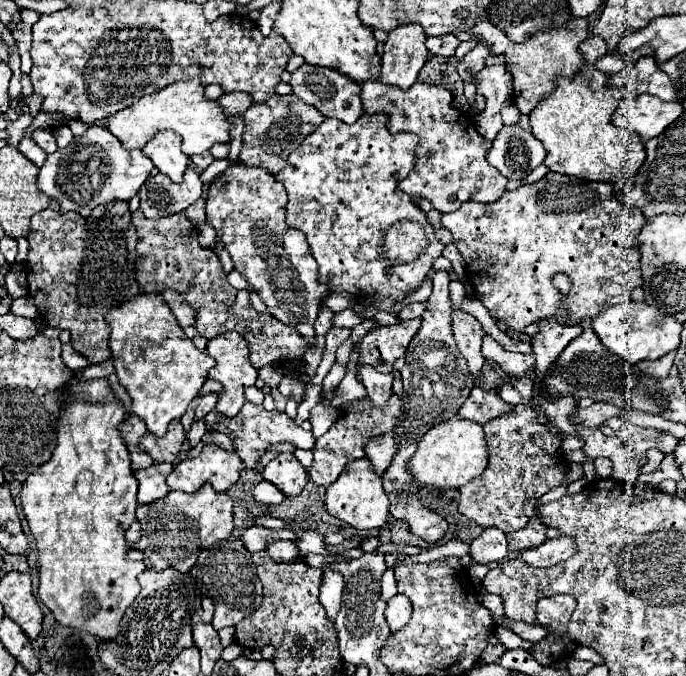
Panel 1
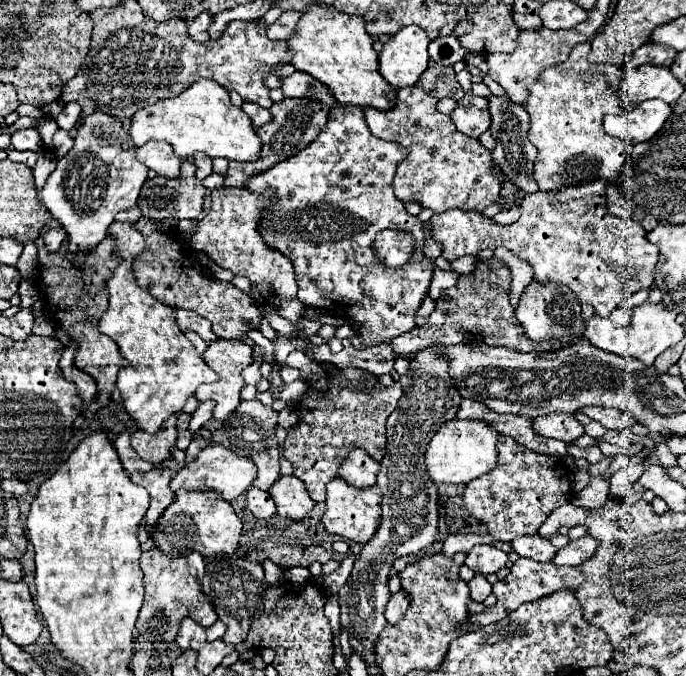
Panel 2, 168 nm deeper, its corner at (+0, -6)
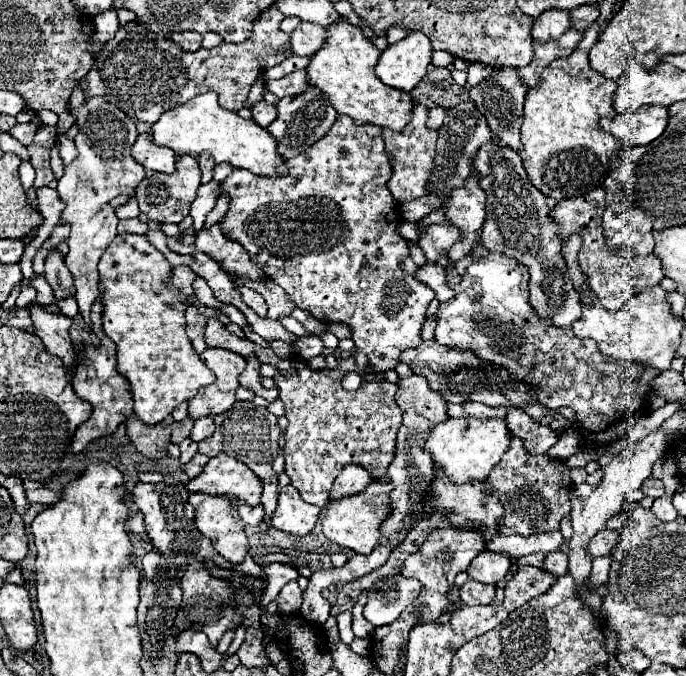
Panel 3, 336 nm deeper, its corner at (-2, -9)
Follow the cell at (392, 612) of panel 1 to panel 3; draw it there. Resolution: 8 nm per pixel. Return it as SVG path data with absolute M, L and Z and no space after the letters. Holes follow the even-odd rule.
M395 574L391 578L379 580L371 590L367 604L363 608L363 616L373 626L385 626L399 618L399 614L411 604L421 592L421 584L415 578L405 578L403 574Z

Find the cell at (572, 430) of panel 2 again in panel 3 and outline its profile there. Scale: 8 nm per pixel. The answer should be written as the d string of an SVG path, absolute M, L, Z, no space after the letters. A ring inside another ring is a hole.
M507 408L507 426L511 436L517 436L523 440L523 446L529 454L545 454L559 438L559 432L551 430L549 426L537 424L529 414L525 414L521 408Z

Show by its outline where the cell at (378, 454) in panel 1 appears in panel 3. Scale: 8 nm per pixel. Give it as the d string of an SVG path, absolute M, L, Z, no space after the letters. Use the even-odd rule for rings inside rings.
M351 464L335 478L331 492L329 492L329 498L341 500L345 496L359 494L359 492L363 492L363 488L367 488L367 484L371 484L371 474L365 468Z

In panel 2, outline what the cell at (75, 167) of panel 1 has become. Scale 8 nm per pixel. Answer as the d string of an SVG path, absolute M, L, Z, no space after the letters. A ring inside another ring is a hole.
M91 113L81 123L73 149L57 161L55 171L39 191L39 201L69 233L71 255L97 245L107 235L107 227L115 221L115 215L137 203L149 169L135 159L133 147L123 149L127 141L129 135L121 121L105 113Z

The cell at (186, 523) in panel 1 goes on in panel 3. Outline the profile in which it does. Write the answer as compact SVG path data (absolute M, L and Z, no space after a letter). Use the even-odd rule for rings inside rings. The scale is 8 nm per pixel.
M191 494L189 496L189 502L191 506L195 508L195 524L199 528L199 532L203 532L205 536L211 538L215 550L225 558L229 560L231 564L241 564L243 558L247 556L249 552L249 546L247 546L247 536L243 532L243 526L235 520L233 516L233 506L231 506L231 500L227 496L211 496L211 494Z

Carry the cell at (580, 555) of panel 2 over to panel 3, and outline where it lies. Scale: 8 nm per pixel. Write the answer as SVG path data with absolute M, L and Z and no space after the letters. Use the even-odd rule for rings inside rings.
M601 530L595 534L595 538L591 540L591 546L589 546L589 552L593 558L597 556L607 556L619 542L621 538L621 532L617 530Z

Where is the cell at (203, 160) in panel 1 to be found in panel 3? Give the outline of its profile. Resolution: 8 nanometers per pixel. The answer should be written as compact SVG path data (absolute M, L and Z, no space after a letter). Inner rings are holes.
M199 154L199 168L201 168L203 184L213 180L213 166L215 166L215 160L211 160L211 154Z

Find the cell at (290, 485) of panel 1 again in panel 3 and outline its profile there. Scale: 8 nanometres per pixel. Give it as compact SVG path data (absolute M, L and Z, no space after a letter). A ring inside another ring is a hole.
M289 484L279 490L279 500L271 518L271 526L293 536L305 536L315 528L319 512L319 506L307 504L297 492L297 488Z

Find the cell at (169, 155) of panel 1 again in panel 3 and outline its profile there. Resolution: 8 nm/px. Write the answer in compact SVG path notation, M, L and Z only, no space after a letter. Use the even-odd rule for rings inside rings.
M149 134L137 136L137 140L131 148L131 156L149 170L157 170L157 172L165 172L165 174L175 170L175 152L153 144L149 140Z

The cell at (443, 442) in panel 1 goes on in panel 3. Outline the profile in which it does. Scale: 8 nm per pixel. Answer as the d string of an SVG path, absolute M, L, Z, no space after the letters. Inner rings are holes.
M449 418L441 424L435 426L427 440L427 452L439 464L445 474L449 476L451 482L463 484L471 478L475 480L487 480L489 472L499 464L501 456L509 448L511 434L507 430L507 424L503 418L489 418L489 420L479 420L479 418Z

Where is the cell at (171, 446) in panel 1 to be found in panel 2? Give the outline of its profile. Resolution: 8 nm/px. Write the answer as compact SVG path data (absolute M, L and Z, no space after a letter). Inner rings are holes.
M169 417L169 421L165 421L165 425L161 427L159 433L149 435L141 429L137 429L137 433L131 435L131 445L133 449L139 453L141 459L159 465L163 463L175 447L177 441L177 429L175 429L175 417Z

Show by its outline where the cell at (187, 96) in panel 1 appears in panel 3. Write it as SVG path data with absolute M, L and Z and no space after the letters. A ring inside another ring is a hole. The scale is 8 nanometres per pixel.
M205 92L195 96L193 100L167 110L159 122L153 124L153 142L159 146L167 146L177 156L191 154L199 156L201 152L209 152L215 162L227 162L235 168L249 170L257 176L287 176L285 160L277 152L277 142L269 134L267 128L255 124L255 120L245 120L235 112L229 112L219 106L215 92Z

